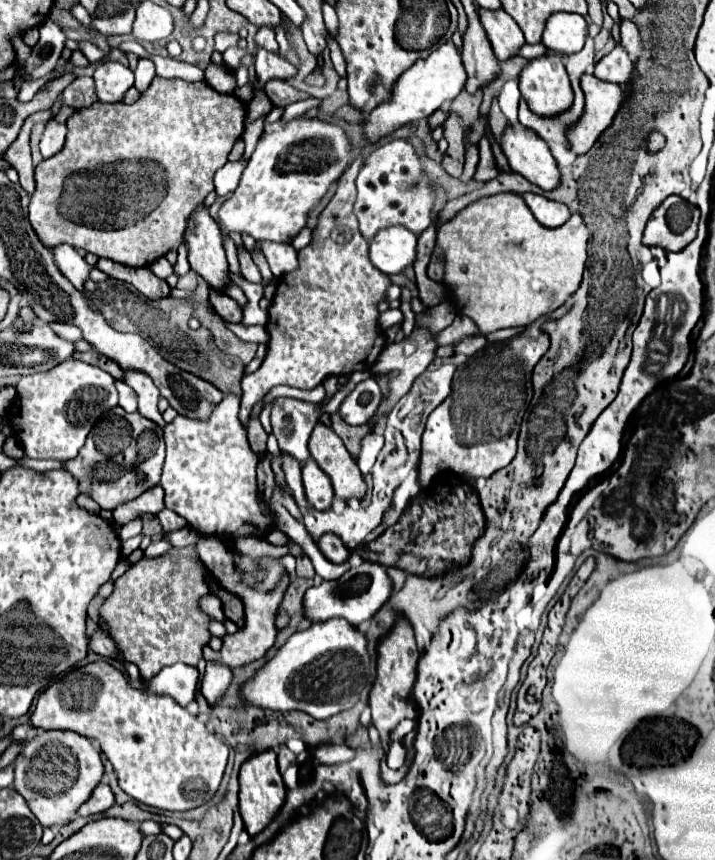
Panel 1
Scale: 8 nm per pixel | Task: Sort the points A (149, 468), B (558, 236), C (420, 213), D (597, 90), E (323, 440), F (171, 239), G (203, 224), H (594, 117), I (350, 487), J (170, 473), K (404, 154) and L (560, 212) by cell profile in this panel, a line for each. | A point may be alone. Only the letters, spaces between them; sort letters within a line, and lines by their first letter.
A
B
C K
D H
E I
F
G
J
L

